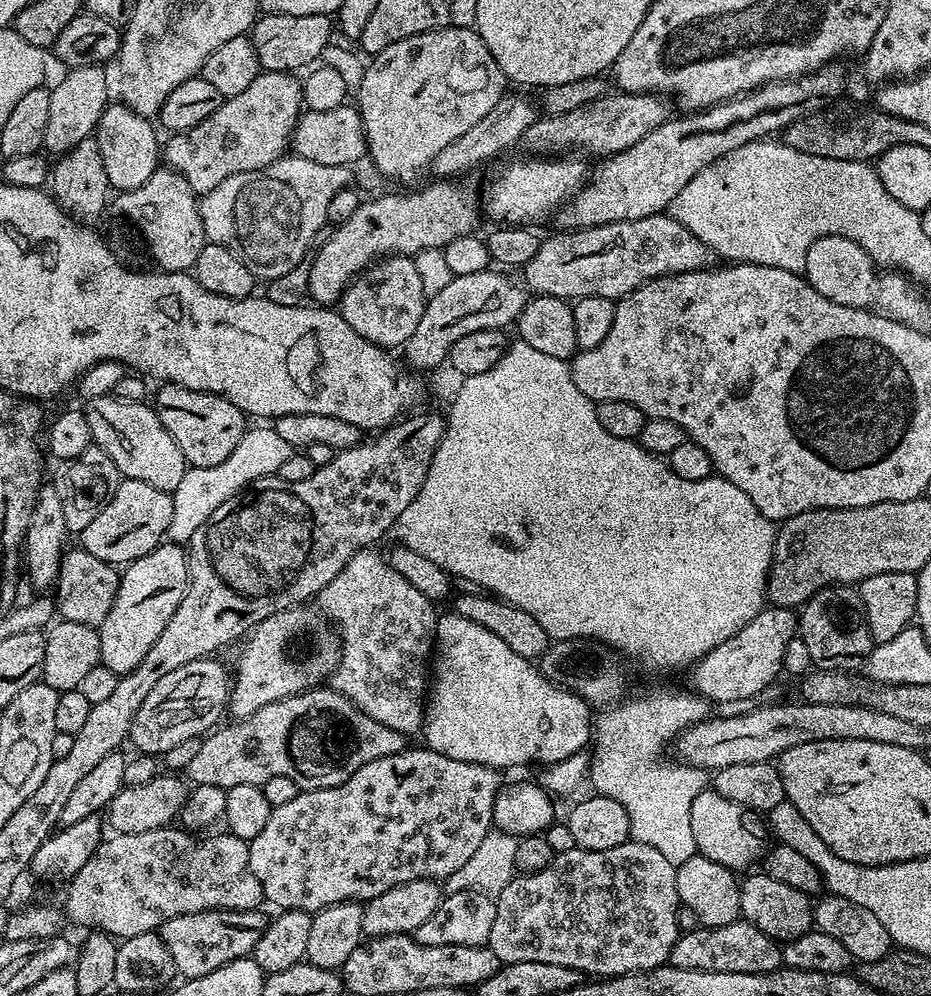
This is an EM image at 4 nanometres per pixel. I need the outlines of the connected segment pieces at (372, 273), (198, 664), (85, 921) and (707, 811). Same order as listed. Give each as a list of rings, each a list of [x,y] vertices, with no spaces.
[[[385,256],[369,264],[348,283],[348,289],[340,295],[338,311],[342,318],[346,318],[346,322],[350,322],[350,326],[354,326],[354,330],[358,330],[358,334],[362,334],[362,338],[374,342],[379,348],[396,350],[407,344],[410,334],[414,334],[418,321],[422,319],[425,303],[424,287],[418,278],[415,259],[411,256]]]
[[[200,657],[160,678],[131,722],[129,741],[141,755],[162,756],[166,750],[211,731],[227,709],[230,676],[213,657]]]
[[[169,826],[145,834],[120,833],[101,841],[96,852],[69,881],[65,917],[72,923],[107,932],[108,935],[124,939],[135,934],[157,931],[170,918],[186,913],[204,912],[206,909],[226,910],[259,909],[265,903],[262,886],[250,870],[248,841],[233,836],[208,836],[198,838],[195,833]]]
[[[705,786],[698,798],[694,798],[694,806],[690,806],[690,830],[694,830],[699,855],[710,858],[710,862],[718,862],[718,866],[733,870],[748,868],[755,860],[757,863],[770,844],[770,832],[761,813],[738,806],[738,802],[730,802],[730,798],[722,798],[722,794],[710,786]]]

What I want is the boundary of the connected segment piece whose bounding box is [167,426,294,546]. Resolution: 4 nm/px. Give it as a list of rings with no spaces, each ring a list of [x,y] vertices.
[[[275,427],[256,428],[245,431],[242,442],[234,448],[234,454],[226,458],[226,462],[218,462],[218,466],[189,467],[182,474],[182,482],[171,492],[174,514],[170,514],[170,526],[167,539],[173,544],[187,545],[194,538],[194,530],[218,510],[225,502],[234,496],[239,496],[249,484],[260,480],[264,476],[275,476],[280,467],[285,464],[286,458],[294,454],[290,442],[286,442],[277,434]]]

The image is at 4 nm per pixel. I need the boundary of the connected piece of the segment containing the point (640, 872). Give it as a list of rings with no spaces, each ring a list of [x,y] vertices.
[[[629,843],[626,848],[628,856],[621,849],[614,850],[586,850],[585,848],[571,848],[565,852],[553,855],[552,864],[546,870],[538,870],[527,874],[516,874],[512,881],[495,897],[496,913],[494,926],[490,926],[490,938],[487,948],[498,954],[501,964],[514,962],[554,962],[554,966],[566,966],[570,970],[583,972],[588,978],[611,978],[614,976],[629,976],[632,972],[648,972],[652,968],[662,968],[668,964],[670,950],[682,931],[680,920],[676,917],[676,908],[681,907],[678,898],[678,882],[676,881],[677,865],[666,862],[658,850],[647,848],[645,844]]]

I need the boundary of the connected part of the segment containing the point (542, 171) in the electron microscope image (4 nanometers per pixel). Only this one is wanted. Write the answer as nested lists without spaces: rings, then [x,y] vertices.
[[[528,158],[532,160],[512,160],[500,172],[497,180],[492,180],[488,184],[488,189],[482,192],[482,208],[488,216],[500,226],[528,226],[531,220],[544,220],[553,215],[560,205],[573,196],[586,179],[585,161],[572,160],[576,158]]]

